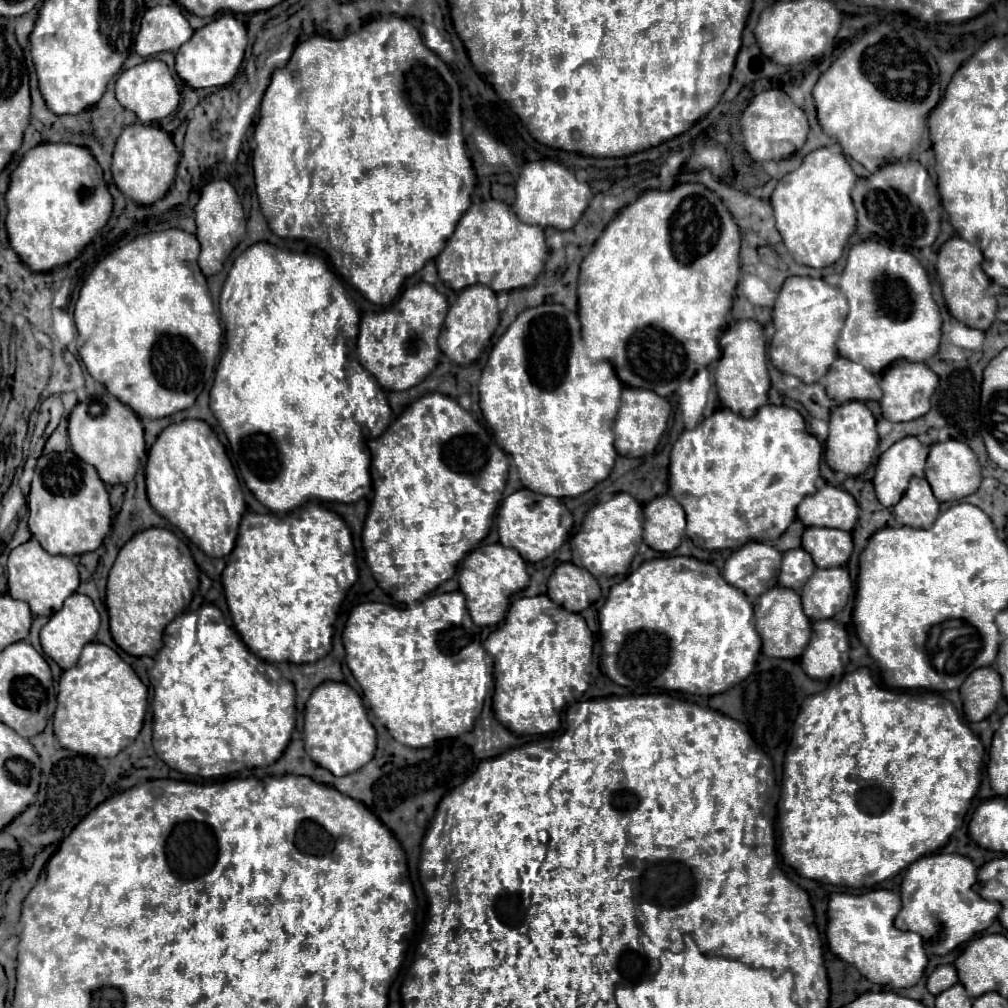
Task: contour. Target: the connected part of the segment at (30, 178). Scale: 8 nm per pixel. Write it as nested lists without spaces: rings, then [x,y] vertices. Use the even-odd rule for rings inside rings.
[[[41,143],[29,149],[23,155],[19,167],[10,175],[5,201],[9,209],[5,225],[11,247],[33,271],[51,271],[73,261],[83,251],[83,247],[97,236],[97,231],[107,225],[113,209],[113,199],[103,181],[103,171],[99,163],[87,147],[71,143]]]

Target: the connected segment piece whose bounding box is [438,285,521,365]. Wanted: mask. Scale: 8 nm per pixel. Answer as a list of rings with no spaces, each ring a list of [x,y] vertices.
[[[471,285],[471,287],[467,287],[467,289],[463,289],[463,291],[461,291],[458,294],[457,301],[454,301],[451,304],[449,308],[449,313],[447,313],[447,317],[445,317],[445,323],[443,323],[443,329],[441,331],[438,340],[439,347],[441,347],[441,351],[443,351],[443,353],[445,353],[445,355],[447,355],[447,357],[449,357],[451,361],[453,361],[453,363],[457,363],[457,365],[471,365],[471,363],[475,362],[475,359],[479,357],[479,353],[481,353],[481,351],[483,351],[485,347],[487,347],[487,344],[490,342],[490,339],[493,336],[493,331],[497,329],[500,322],[501,313],[503,310],[502,308],[511,307],[511,305],[509,305],[509,297],[511,297],[511,293],[513,293],[513,291],[521,291],[521,289],[511,290],[508,292],[499,292],[499,293],[495,291],[491,291],[491,289],[489,289],[489,287],[485,287],[485,285]]]

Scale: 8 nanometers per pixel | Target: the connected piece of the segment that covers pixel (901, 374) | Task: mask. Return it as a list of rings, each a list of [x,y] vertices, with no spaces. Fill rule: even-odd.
[[[905,359],[895,361],[879,377],[879,385],[883,391],[883,399],[881,399],[883,417],[893,423],[903,423],[903,421],[913,421],[913,419],[927,415],[929,399],[931,399],[933,391],[937,389],[937,381],[939,381],[939,375],[935,371],[931,371],[931,367],[925,363],[913,363],[913,361],[905,361]]]

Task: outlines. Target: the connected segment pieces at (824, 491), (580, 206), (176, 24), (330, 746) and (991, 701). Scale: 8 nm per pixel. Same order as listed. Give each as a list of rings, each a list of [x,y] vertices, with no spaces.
[[[825,485],[801,501],[797,507],[797,517],[805,527],[821,525],[851,531],[857,523],[859,509],[851,493],[835,485]]]
[[[550,159],[527,162],[515,185],[515,193],[517,199],[513,209],[519,221],[525,221],[527,225],[555,227],[561,231],[571,229],[579,221],[591,197],[591,189],[587,183],[578,181],[567,167]]]
[[[157,5],[149,9],[141,19],[141,29],[135,39],[135,53],[149,57],[161,51],[177,51],[189,41],[193,29],[183,17],[179,5]]]
[[[327,681],[319,685],[305,705],[305,751],[333,775],[349,775],[369,763],[375,755],[377,733],[367,717],[367,709],[353,687],[347,683]]]
[[[981,667],[965,679],[959,691],[965,719],[969,723],[983,721],[995,711],[995,705],[1001,697],[1001,677],[993,667]]]

